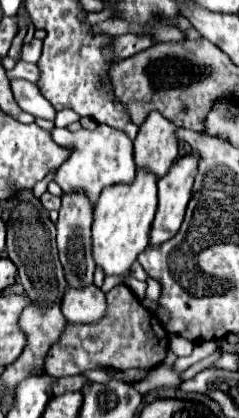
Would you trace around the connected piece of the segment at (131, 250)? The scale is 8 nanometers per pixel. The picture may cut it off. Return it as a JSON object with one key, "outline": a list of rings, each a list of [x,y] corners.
{"outline":[[[136,172],[136,180],[132,184],[116,184],[104,188],[100,200],[94,208],[92,222],[92,258],[96,266],[104,270],[106,276],[122,276],[124,284],[128,284],[134,294],[142,296],[146,290],[146,282],[132,278],[130,266],[136,256],[148,246],[148,236],[152,228],[152,220],[156,214],[156,176],[148,172]]]}

